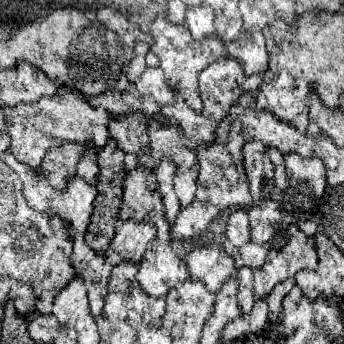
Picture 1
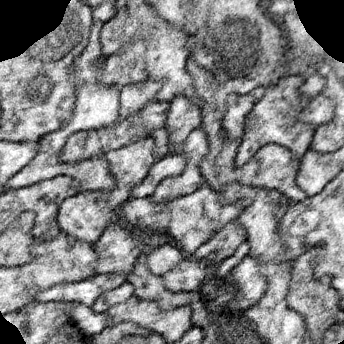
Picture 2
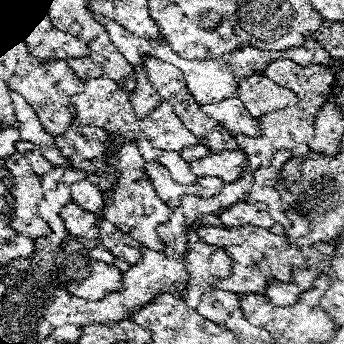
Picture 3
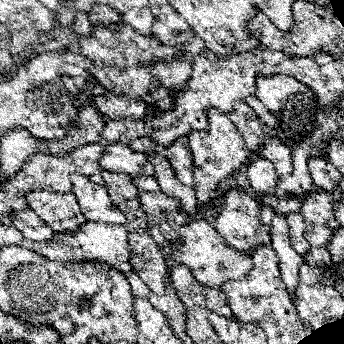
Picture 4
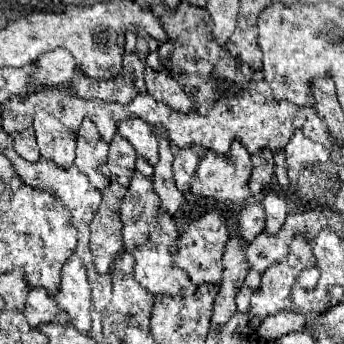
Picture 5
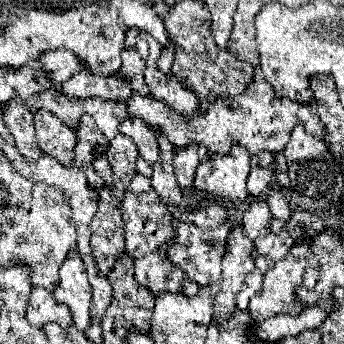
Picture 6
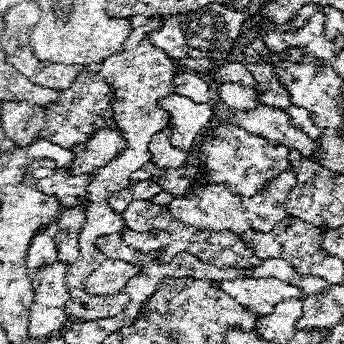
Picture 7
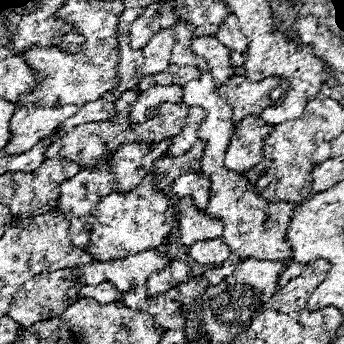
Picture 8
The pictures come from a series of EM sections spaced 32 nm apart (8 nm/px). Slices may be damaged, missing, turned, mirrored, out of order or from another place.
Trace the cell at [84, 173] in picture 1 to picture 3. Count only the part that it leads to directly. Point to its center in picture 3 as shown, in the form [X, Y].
[232, 114]

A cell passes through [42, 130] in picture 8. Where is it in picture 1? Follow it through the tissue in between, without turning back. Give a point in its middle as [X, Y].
[71, 306]

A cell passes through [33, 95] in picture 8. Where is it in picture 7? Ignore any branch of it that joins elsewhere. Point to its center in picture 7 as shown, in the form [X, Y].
[184, 313]

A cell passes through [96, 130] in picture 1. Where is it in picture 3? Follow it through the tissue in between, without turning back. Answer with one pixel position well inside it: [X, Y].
[285, 129]

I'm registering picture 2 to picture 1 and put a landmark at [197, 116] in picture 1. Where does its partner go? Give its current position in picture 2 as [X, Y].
[233, 163]

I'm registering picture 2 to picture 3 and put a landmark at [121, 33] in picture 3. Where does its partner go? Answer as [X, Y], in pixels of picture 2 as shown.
[24, 175]

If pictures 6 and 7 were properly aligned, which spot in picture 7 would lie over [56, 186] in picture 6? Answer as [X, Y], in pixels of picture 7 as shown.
[160, 288]

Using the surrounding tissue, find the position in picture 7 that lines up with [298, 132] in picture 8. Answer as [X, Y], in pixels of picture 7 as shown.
[48, 126]

